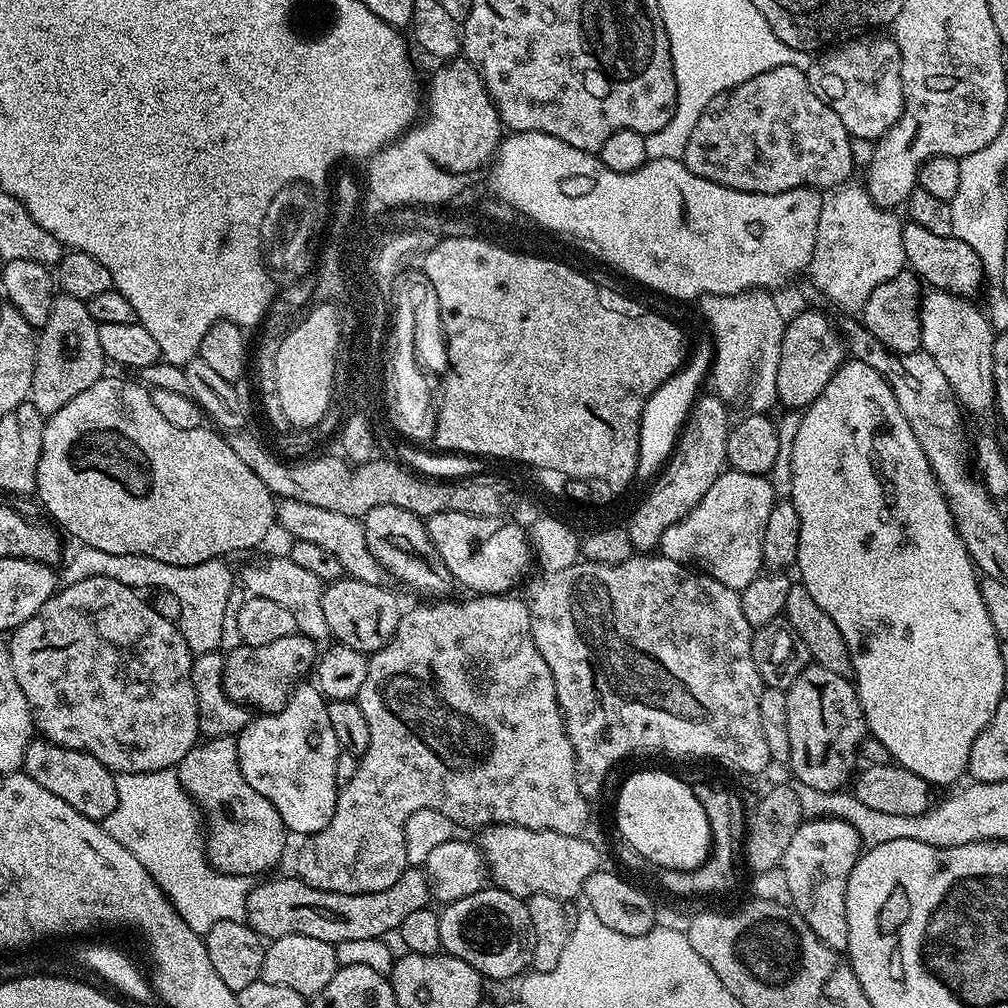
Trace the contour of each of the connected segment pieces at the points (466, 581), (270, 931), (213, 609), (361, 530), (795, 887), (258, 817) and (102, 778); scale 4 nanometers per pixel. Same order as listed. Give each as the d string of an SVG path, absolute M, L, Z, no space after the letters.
M439 512L438 514L427 517L426 529L428 531L428 537L430 538L430 542L433 546L436 547L436 553L442 558L442 562L446 562L446 570L450 570L453 581L455 581L459 587L461 584L462 587L469 588L469 593L483 594L486 596L499 596L501 594L511 593L513 589L515 589L512 587L514 587L515 584L519 582L520 578L525 574L527 564L530 562L531 564L533 563L534 551L529 543L529 533L525 531L524 528L523 530L520 529L516 524L504 523L508 522L501 522L499 519L490 516L471 516L470 514L462 514L461 512Z
M410 866L394 886L370 894L334 894L318 890L289 874L281 880L268 880L257 888L255 885L249 891L246 923L268 942L290 934L306 934L306 938L319 938L327 944L337 945L387 937L387 932L395 933L400 929L411 912L427 908L429 904L430 885L420 866Z
M79 545L77 549L70 562L63 565L64 570L62 568L59 571L58 580L62 586L84 582L87 578L106 577L137 590L152 588L151 590L168 591L174 594L180 603L180 616L176 625L193 655L214 652L220 648L222 621L234 587L232 574L223 559L207 560L194 566L173 566L168 562L150 558L149 555L114 555L84 545Z
M283 500L277 505L277 525L291 539L311 542L335 555L342 563L345 573L354 580L381 584L385 581L386 573L377 559L370 552L367 529L355 516L335 513L322 507L307 505L304 502Z
M829 816L805 819L794 830L790 846L786 846L782 873L788 887L787 899L806 926L810 926L810 930L814 930L814 934L818 934L825 946L836 954L844 954L848 950L846 886L850 870L854 870L861 851L858 830L854 830L850 822Z
M233 737L198 742L174 771L206 821L206 851L218 871L255 878L259 872L270 871L283 858L290 833L278 810L246 782L242 766L238 766L238 750Z
M33 738L26 746L22 771L25 776L34 778L38 786L50 790L50 794L58 794L62 802L74 806L78 814L91 820L107 822L118 806L116 776L106 766L102 766L98 758L82 750L70 750L43 738Z

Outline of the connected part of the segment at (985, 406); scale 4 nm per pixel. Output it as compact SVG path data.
M932 290L920 302L920 348L938 362L942 374L946 374L946 382L950 382L957 401L965 409L972 412L993 411L996 402L996 379L994 378L994 342L997 333L988 321L987 315L972 305L971 299L955 296L950 292Z

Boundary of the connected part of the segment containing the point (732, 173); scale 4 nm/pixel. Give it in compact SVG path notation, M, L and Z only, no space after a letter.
M774 66L722 94L702 110L690 142L686 142L683 162L698 178L718 182L724 188L754 194L782 194L795 188L832 190L843 185L852 172L853 137L848 135L842 118L814 94L805 69Z

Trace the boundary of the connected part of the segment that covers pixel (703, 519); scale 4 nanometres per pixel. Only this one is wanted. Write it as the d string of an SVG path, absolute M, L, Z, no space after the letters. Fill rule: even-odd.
M725 470L719 478L702 494L698 506L678 522L674 522L662 534L659 555L670 558L679 564L702 572L704 575L722 582L740 592L765 567L763 560L763 531L766 520L775 507L778 498L767 476L742 474Z

